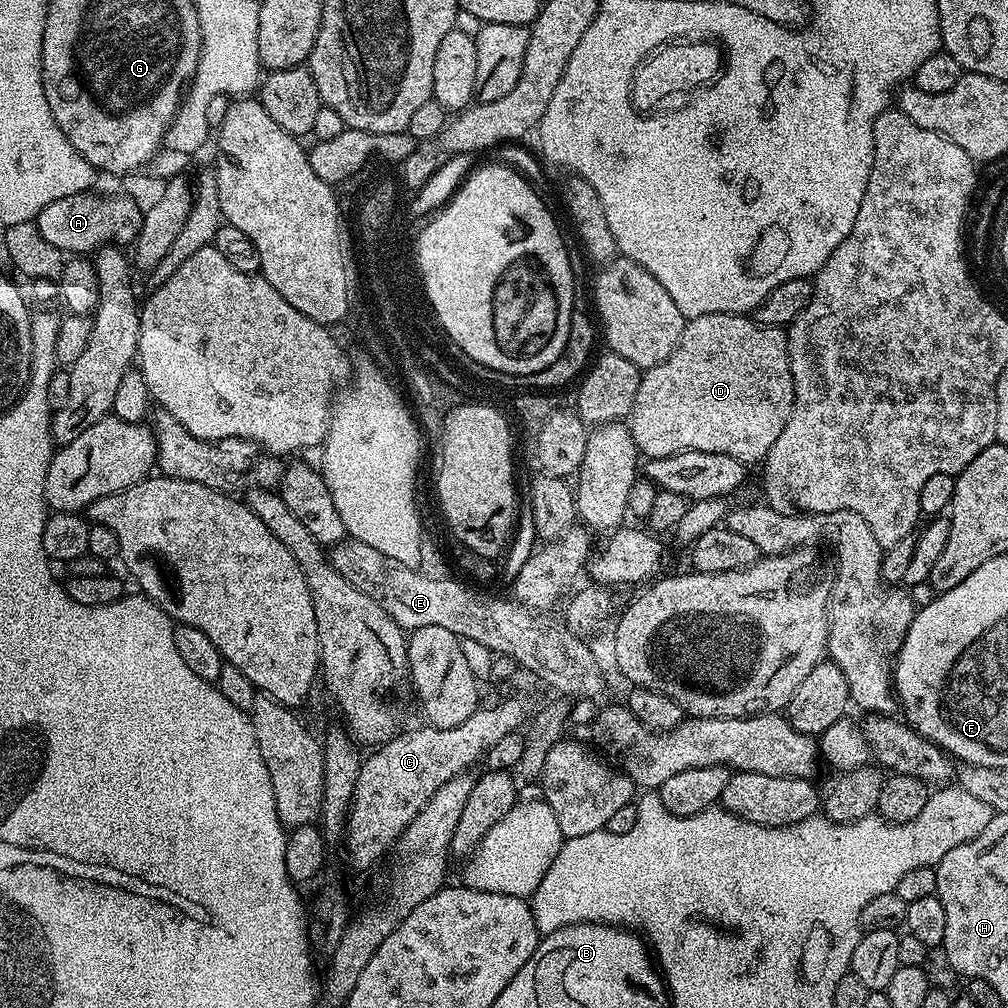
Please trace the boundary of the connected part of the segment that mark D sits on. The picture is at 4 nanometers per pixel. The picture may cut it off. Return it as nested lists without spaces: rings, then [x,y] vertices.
[[[719,312],[718,314],[702,314],[691,317],[685,323],[684,332],[680,336],[678,346],[661,364],[647,369],[641,375],[638,394],[634,394],[634,406],[630,413],[632,437],[636,443],[637,453],[648,460],[657,460],[663,456],[676,456],[679,452],[705,452],[706,454],[726,454],[745,466],[759,465],[768,455],[770,446],[778,442],[778,434],[786,430],[786,422],[790,422],[790,410],[794,406],[794,378],[790,374],[790,358],[788,357],[788,334],[783,327],[757,324],[748,314]]]

